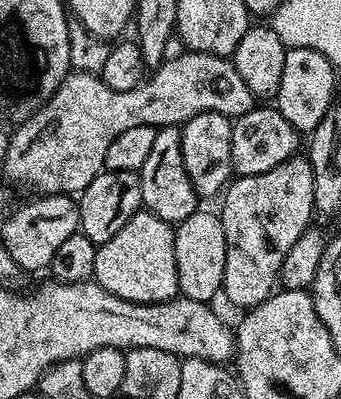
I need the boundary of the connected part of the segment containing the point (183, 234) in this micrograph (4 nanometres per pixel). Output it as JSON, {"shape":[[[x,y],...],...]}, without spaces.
{"shape":[[[205,207],[199,208],[192,215],[188,215],[188,219],[177,222],[174,242],[179,294],[188,299],[213,302],[213,297],[222,293],[226,258],[226,240],[221,216],[217,212],[209,213]]]}

